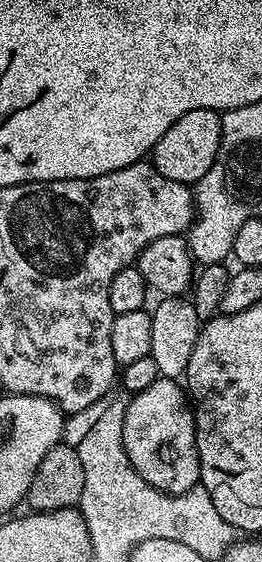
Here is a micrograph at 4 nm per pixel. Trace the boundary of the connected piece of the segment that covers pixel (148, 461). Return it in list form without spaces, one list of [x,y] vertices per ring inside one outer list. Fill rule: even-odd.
[[[160,378],[153,386],[134,393],[127,400],[123,449],[130,464],[157,490],[176,496],[199,484],[199,455],[195,445],[195,414],[184,385],[175,378]]]

